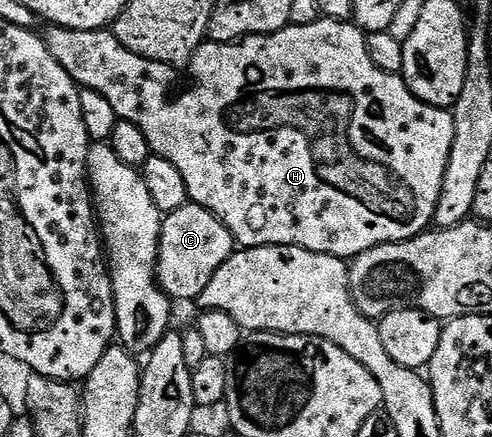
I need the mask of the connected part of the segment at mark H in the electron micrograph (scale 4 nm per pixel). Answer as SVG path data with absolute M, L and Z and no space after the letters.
M321 18L310 22L310 26L291 23L287 28L273 32L271 36L246 36L231 44L205 42L183 69L184 77L176 73L179 71L173 65L159 64L126 50L126 46L118 42L115 31L95 32L55 26L45 29L42 32L44 44L50 54L54 54L58 66L62 66L62 70L66 70L66 74L70 74L70 78L80 88L89 88L102 94L102 98L114 106L117 118L134 122L134 126L146 134L149 149L155 155L166 158L180 171L182 182L186 182L189 201L213 212L228 227L233 241L241 249L294 246L341 258L355 258L383 244L412 240L421 232L429 231L435 221L438 198L448 169L450 146L454 146L452 113L447 108L435 108L422 102L408 89L403 75L378 70L370 58L368 37L355 23Z

